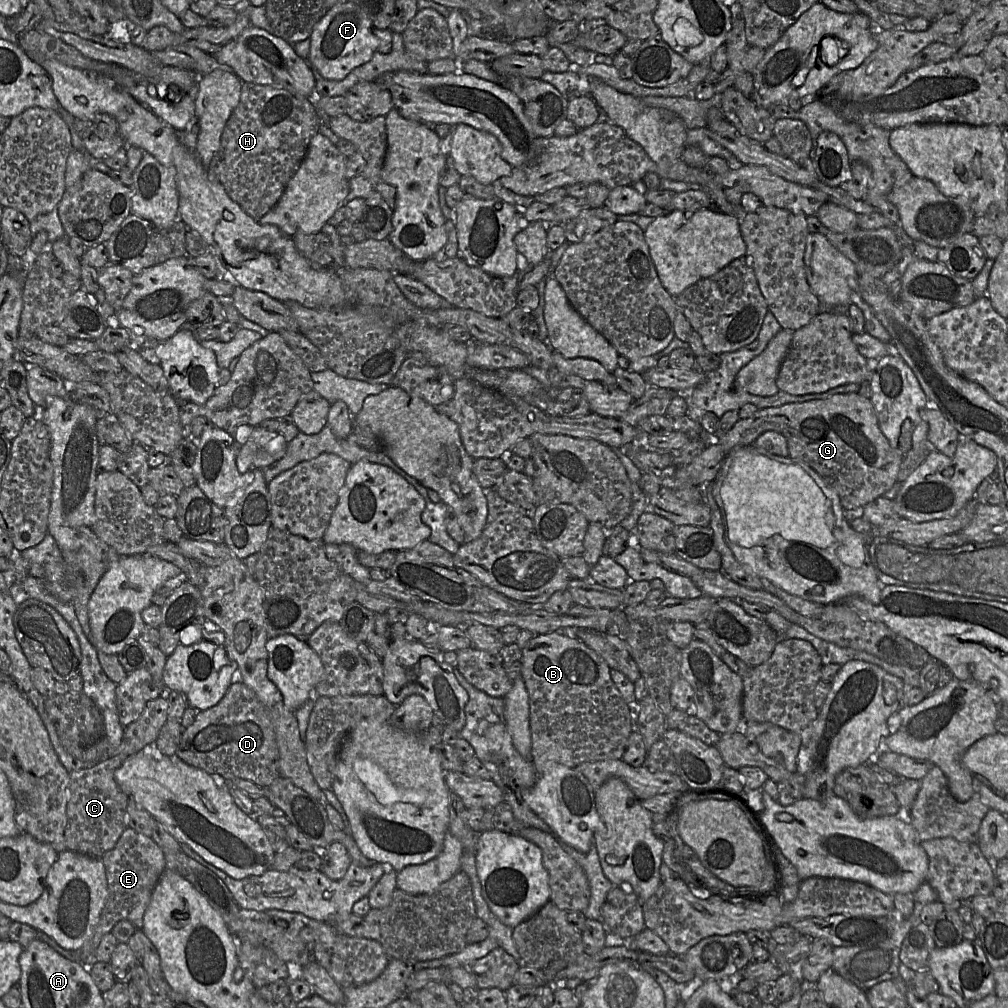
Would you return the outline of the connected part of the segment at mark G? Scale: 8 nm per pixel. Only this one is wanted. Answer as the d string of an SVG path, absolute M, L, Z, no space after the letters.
M857 393L835 394L823 400L785 404L779 407L759 409L752 417L739 419L733 428L720 440L717 437L704 451L685 466L671 470L648 471L641 474L640 488L646 496L656 494L662 487L678 489L712 483L725 458L737 448L752 447L757 438L767 431L782 434L788 444L789 457L801 461L814 469L839 495L845 510L863 507L882 496L897 481L897 475L904 457L894 449L882 433L871 401Z

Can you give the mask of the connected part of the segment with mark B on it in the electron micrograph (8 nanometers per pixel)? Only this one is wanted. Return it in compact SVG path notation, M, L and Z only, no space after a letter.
M553 632L549 634L534 636L522 650L522 679L529 695L530 706L530 731L531 731L531 758L533 766L538 774L543 773L544 768L550 765L561 764L569 768L576 768L584 762L594 762L602 760L620 760L626 748L627 740L635 730L635 724L631 716L630 708L622 698L619 690L615 686L610 675L611 668L595 651L588 648L577 639L572 633Z

